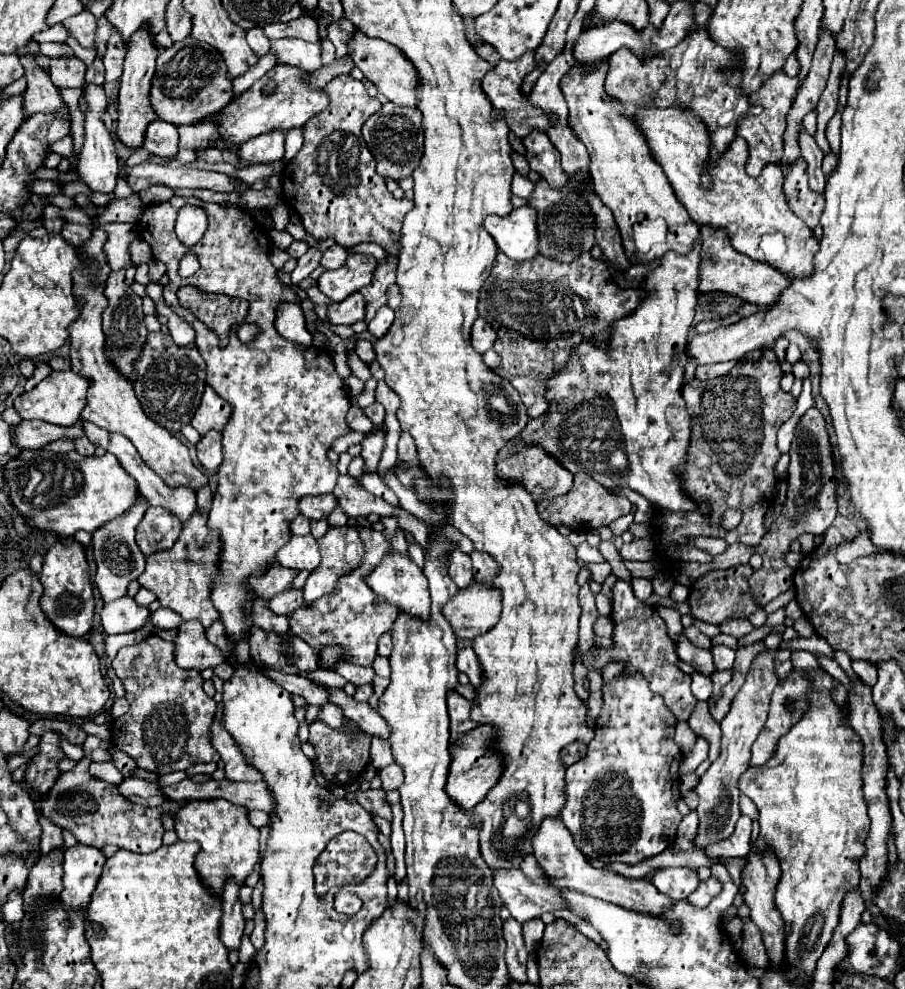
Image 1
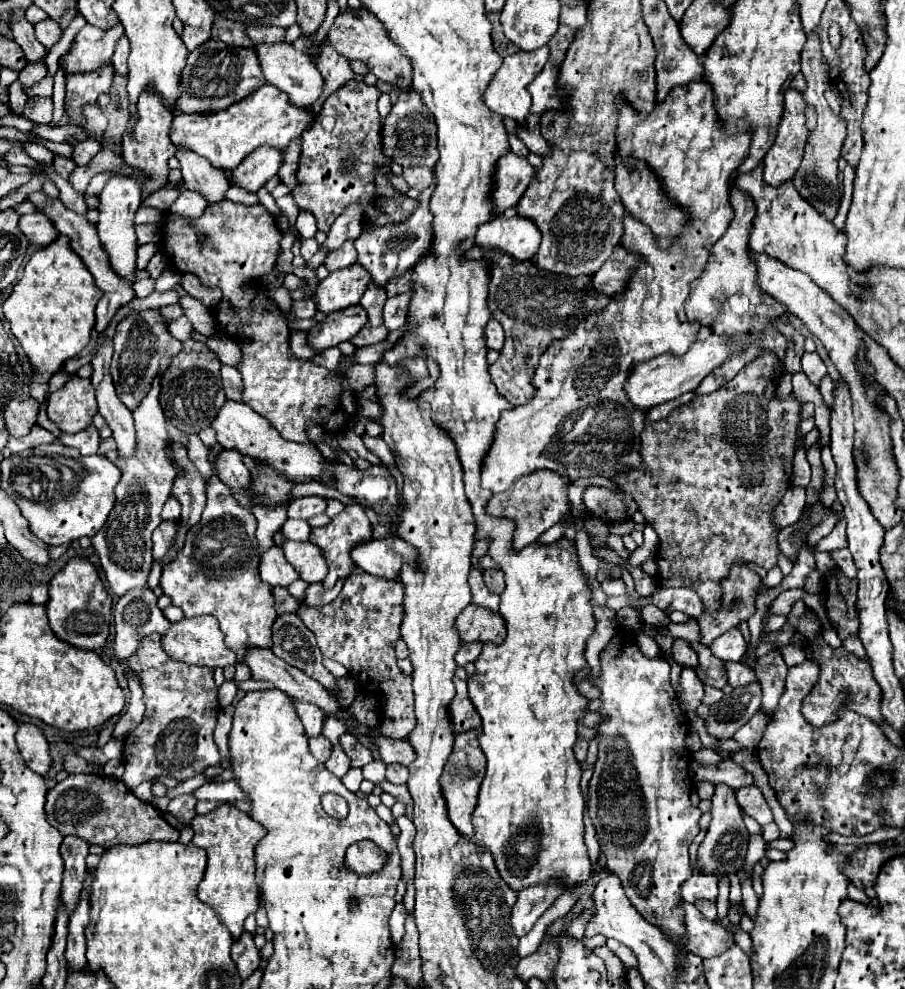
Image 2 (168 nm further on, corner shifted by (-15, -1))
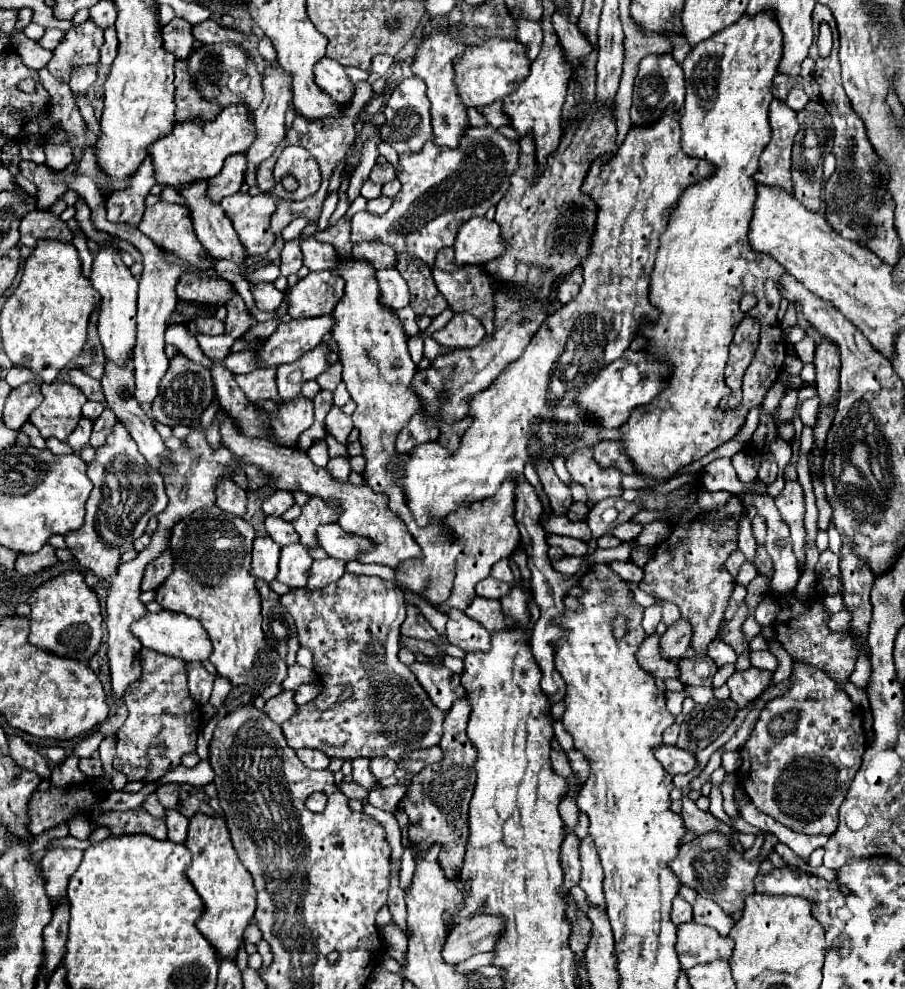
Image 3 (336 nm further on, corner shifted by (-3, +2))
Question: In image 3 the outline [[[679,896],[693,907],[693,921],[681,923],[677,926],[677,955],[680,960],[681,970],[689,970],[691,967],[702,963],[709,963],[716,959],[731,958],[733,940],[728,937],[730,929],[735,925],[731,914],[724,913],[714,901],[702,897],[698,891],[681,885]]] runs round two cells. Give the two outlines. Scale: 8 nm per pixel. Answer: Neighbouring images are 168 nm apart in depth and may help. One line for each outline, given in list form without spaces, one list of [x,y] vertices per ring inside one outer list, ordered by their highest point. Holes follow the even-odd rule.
[[[688,885],[680,886],[679,896],[686,900],[689,905],[692,905],[695,923],[712,927],[723,936],[729,935],[730,929],[735,925],[731,919],[731,914],[724,913],[724,910],[714,901],[702,897],[698,891],[688,887]]]
[[[693,920],[677,926],[676,948],[681,970],[687,971],[698,964],[731,958],[733,940]]]

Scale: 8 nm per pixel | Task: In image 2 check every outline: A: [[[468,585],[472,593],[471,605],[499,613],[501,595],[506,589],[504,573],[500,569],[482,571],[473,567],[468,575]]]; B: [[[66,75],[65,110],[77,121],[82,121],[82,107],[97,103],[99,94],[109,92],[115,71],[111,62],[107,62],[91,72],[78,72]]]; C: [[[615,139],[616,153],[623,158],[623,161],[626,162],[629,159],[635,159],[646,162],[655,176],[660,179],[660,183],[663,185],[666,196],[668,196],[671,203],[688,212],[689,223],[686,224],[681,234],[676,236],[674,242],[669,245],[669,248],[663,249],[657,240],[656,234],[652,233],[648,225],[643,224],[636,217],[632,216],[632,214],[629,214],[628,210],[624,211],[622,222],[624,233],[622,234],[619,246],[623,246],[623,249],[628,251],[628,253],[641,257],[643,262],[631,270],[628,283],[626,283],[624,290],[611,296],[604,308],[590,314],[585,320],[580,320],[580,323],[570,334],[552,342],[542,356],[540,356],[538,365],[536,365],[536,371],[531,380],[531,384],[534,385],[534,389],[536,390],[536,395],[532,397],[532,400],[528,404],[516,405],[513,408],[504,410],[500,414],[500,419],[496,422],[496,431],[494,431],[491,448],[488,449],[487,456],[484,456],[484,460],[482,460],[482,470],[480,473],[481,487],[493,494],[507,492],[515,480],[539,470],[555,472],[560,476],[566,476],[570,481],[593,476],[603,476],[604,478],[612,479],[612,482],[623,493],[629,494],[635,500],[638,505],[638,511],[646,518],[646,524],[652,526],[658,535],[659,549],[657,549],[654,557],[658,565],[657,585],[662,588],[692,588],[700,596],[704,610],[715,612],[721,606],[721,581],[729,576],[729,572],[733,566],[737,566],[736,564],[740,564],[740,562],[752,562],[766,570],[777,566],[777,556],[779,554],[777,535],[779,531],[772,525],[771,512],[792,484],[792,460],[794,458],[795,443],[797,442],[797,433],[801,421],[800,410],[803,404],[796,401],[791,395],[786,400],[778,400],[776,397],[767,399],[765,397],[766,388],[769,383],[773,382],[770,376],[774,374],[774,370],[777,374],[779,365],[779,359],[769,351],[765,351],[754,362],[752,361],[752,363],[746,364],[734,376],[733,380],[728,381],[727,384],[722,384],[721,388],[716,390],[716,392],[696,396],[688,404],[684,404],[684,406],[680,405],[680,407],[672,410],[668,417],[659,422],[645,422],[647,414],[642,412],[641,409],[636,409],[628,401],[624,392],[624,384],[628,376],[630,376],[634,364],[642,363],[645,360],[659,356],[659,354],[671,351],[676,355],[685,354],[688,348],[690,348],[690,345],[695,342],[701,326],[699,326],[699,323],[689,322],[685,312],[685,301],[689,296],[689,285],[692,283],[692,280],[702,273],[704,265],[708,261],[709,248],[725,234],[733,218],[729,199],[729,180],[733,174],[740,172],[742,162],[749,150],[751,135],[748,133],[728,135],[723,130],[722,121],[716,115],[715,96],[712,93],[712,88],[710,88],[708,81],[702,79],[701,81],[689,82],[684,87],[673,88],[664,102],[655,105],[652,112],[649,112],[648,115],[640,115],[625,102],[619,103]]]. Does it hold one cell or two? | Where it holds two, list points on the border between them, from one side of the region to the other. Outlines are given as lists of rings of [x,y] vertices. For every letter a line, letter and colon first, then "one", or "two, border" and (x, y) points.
A: two, border (483, 571), (483, 583), (500, 595)
B: one
C: two, border (646, 423), (639, 433), (639, 455), (642, 462), (638, 466), (619, 472), (611, 478)

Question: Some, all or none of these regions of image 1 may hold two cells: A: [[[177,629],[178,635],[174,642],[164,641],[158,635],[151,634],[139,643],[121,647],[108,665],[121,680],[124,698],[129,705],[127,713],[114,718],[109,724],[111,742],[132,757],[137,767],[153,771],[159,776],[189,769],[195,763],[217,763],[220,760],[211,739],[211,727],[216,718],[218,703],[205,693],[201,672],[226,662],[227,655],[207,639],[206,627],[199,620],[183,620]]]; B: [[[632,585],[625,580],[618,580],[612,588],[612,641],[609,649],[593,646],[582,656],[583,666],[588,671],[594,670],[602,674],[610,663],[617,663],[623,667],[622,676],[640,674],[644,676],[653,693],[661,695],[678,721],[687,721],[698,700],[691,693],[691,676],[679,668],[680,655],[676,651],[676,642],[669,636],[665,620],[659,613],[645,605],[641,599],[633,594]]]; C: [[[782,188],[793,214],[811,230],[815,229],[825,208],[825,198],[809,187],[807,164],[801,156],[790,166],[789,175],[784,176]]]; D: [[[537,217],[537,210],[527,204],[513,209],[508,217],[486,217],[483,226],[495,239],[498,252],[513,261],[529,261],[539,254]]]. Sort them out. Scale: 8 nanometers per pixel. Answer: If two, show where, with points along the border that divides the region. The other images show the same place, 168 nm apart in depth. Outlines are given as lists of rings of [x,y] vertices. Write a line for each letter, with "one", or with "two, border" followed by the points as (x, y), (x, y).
A: two, border (174, 641), (173, 657), (176, 664), (187, 669), (194, 668), (200, 672)
B: one
C: one
D: one

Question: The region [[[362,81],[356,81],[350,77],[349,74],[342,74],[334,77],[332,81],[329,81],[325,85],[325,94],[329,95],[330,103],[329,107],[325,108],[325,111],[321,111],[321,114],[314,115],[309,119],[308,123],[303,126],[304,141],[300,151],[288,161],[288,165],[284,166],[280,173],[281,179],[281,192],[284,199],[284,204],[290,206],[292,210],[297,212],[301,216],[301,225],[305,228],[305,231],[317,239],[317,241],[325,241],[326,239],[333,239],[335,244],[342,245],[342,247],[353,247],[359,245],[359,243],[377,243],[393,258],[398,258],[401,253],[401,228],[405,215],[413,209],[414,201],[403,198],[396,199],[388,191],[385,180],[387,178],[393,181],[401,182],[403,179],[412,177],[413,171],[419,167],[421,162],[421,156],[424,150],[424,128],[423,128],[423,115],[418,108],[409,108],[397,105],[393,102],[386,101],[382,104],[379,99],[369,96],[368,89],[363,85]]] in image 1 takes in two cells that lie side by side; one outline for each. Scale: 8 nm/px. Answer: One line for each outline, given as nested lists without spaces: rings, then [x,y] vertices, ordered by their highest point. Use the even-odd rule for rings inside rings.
[[[342,74],[325,85],[329,107],[303,126],[305,140],[300,151],[280,171],[282,197],[284,204],[301,216],[305,231],[318,242],[333,239],[335,244],[346,248],[359,243],[377,243],[393,258],[398,258],[402,224],[414,201],[393,197],[386,187],[386,179],[377,174],[362,128],[370,115],[382,109],[382,102],[369,96],[363,84],[349,74]]]
[[[386,101],[382,109],[365,121],[362,128],[363,140],[376,162],[376,171],[383,178],[401,182],[412,177],[419,167],[424,150],[423,115],[418,108],[409,108]]]

